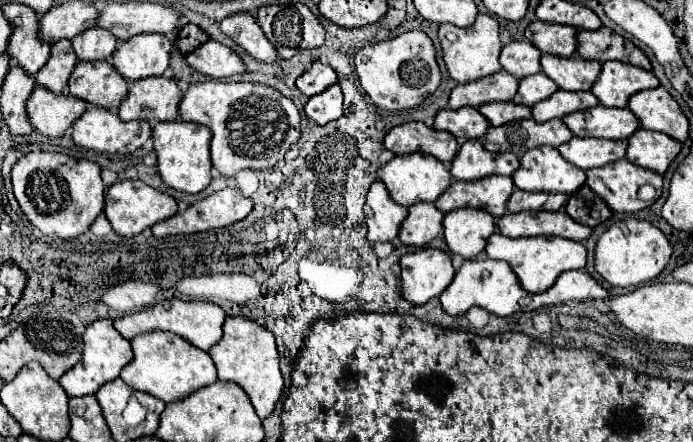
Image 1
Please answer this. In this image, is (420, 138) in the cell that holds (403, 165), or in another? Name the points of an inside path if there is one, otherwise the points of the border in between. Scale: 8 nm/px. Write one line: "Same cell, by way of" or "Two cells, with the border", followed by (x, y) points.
Two cells, with the border (396, 155), (423, 152), (424, 154), (434, 156), (434, 158), (449, 166)

